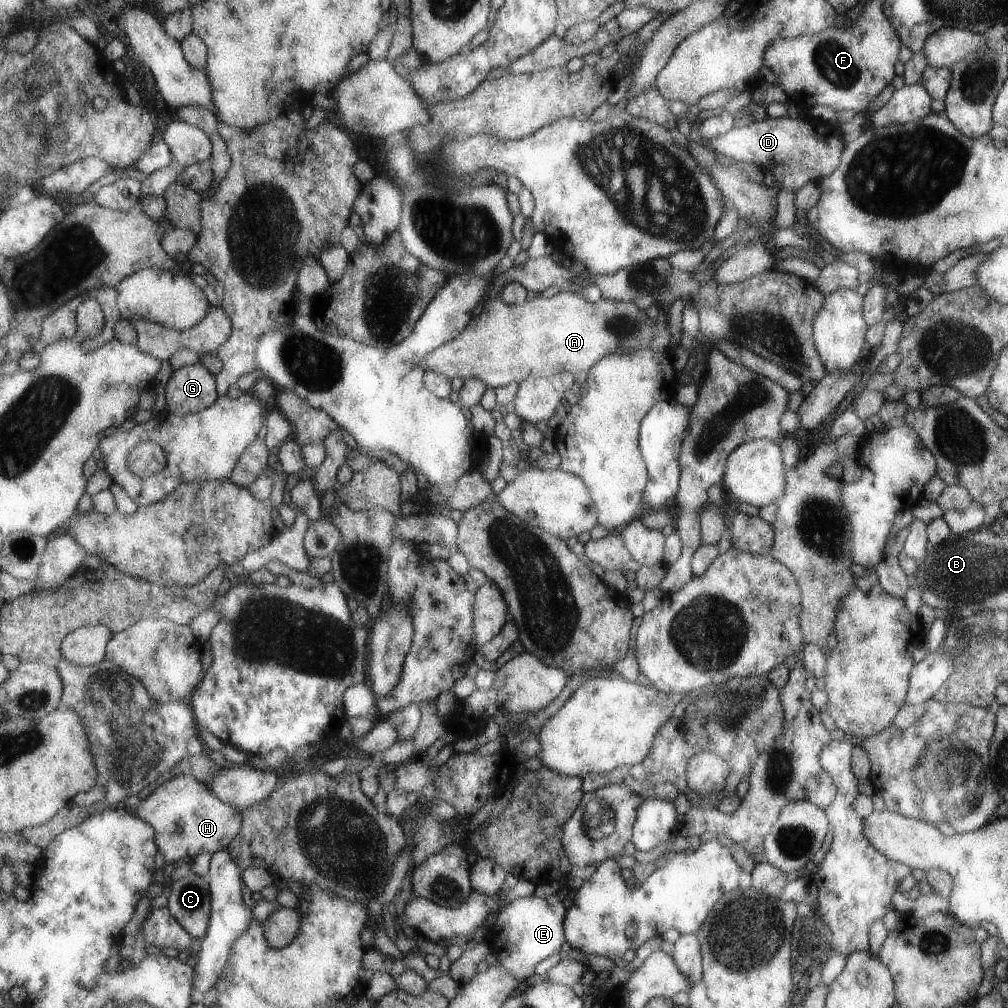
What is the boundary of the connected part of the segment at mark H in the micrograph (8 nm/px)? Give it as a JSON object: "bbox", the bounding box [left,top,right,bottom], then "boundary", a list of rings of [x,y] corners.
{"bbox":[136,775,244,864],"boundary":[[[187,775],[173,777],[159,785],[141,801],[136,814],[154,826],[156,842],[167,859],[166,864],[227,849],[237,838],[244,821],[240,809],[219,798],[203,781]]]}

